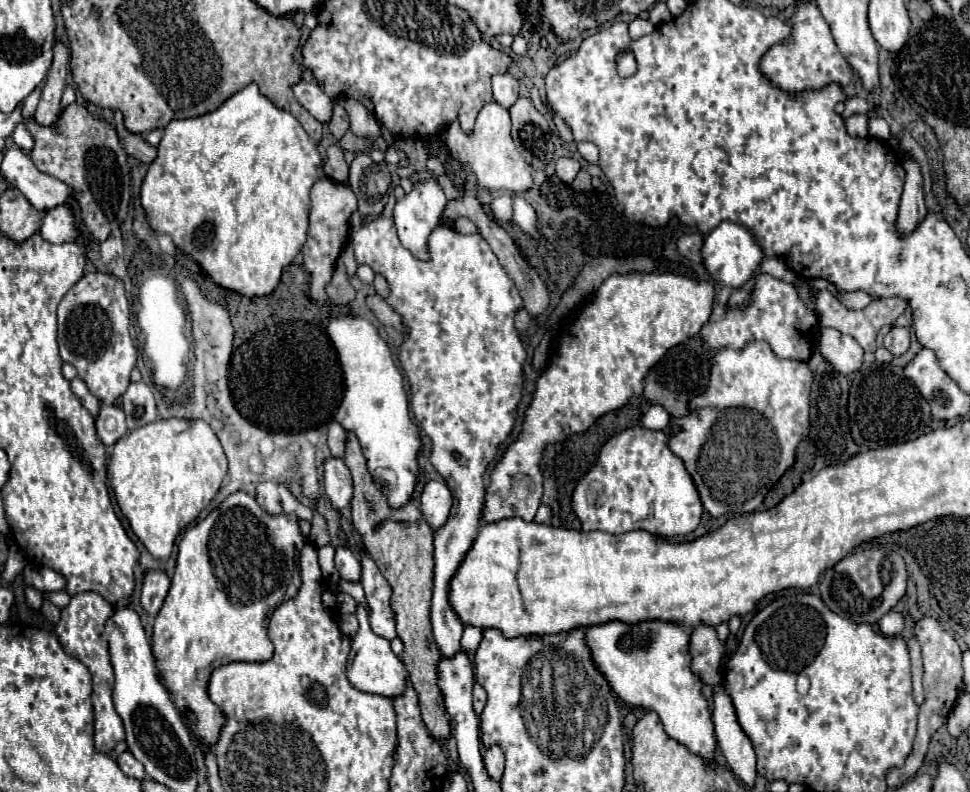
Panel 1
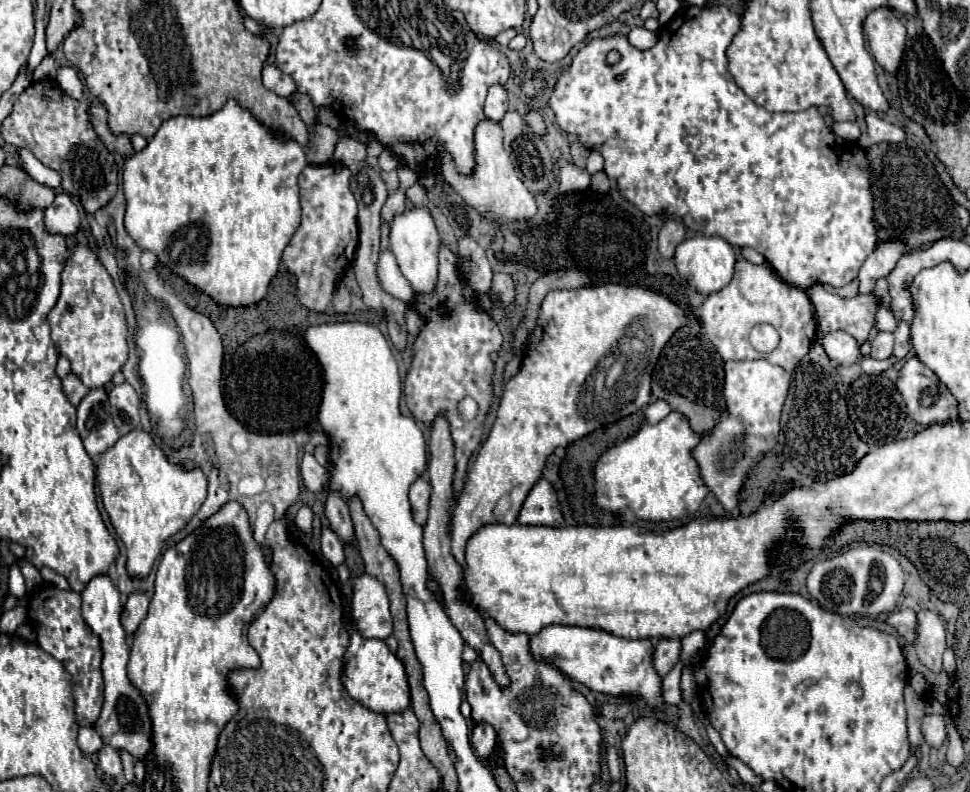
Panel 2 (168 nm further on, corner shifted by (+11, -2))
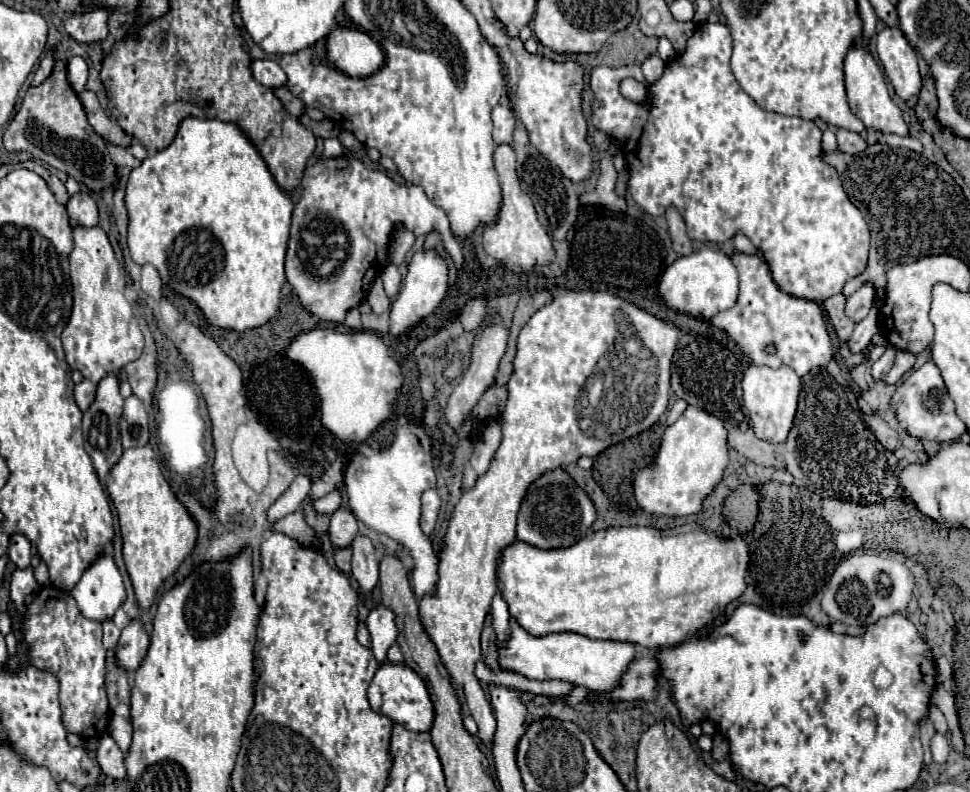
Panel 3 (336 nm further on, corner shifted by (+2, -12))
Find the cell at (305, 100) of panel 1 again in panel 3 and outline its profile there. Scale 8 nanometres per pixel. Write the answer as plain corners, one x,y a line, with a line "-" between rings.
251,60
251,72
253,72
253,78
267,88
283,86
287,80
283,68
275,60

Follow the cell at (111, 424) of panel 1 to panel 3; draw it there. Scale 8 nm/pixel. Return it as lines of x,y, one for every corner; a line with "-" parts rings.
109,374
97,384
97,396
89,410
83,414
83,436
85,436
85,450
89,452
93,466
97,470
97,476
101,482
105,482
109,470
113,464
121,458
121,436
119,436
119,418
123,410
123,398
119,394
119,376

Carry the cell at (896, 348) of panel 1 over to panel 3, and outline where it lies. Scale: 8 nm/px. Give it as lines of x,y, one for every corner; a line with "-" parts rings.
889,346
887,348
887,352
873,364
873,368
871,368
871,376
875,378
875,380
881,380
889,370
891,370
891,366
893,366
893,360
895,360
895,354
897,354
897,348
893,348
893,346

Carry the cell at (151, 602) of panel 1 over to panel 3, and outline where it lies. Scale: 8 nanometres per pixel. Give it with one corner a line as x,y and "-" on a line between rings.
133,620
121,632
121,638
115,648
115,660
123,670
137,670
141,666
141,660
145,658
147,648
149,648
149,634
141,622

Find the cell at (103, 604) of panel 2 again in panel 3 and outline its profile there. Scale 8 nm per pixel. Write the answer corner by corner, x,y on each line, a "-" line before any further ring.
109,554
97,556
97,560
93,560
93,564
83,572
83,576
77,582
77,586
71,590
71,596
77,600
79,610
81,610
83,616
87,616
91,620
99,620
99,622
103,622
105,618
113,618
115,610
125,600
123,578
121,578
121,574
119,574
113,558

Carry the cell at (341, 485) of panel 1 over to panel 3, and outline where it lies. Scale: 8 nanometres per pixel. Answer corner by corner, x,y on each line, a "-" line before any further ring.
357,536
353,540
353,560
351,574
359,582
359,592
363,596
371,596
373,588
379,584
379,556
373,548
371,540
365,536

